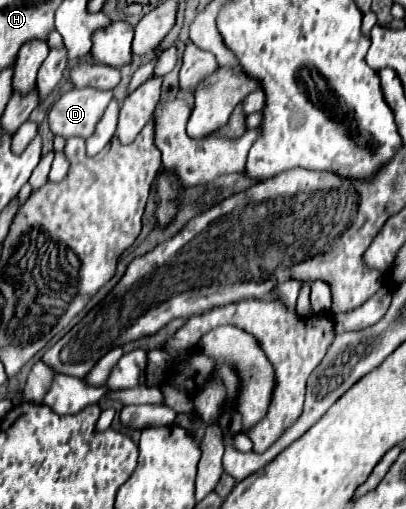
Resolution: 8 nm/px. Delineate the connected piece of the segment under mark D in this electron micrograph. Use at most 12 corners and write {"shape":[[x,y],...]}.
{"shape":[[74,88],[54,102],[50,130],[88,138],[112,92]]}

